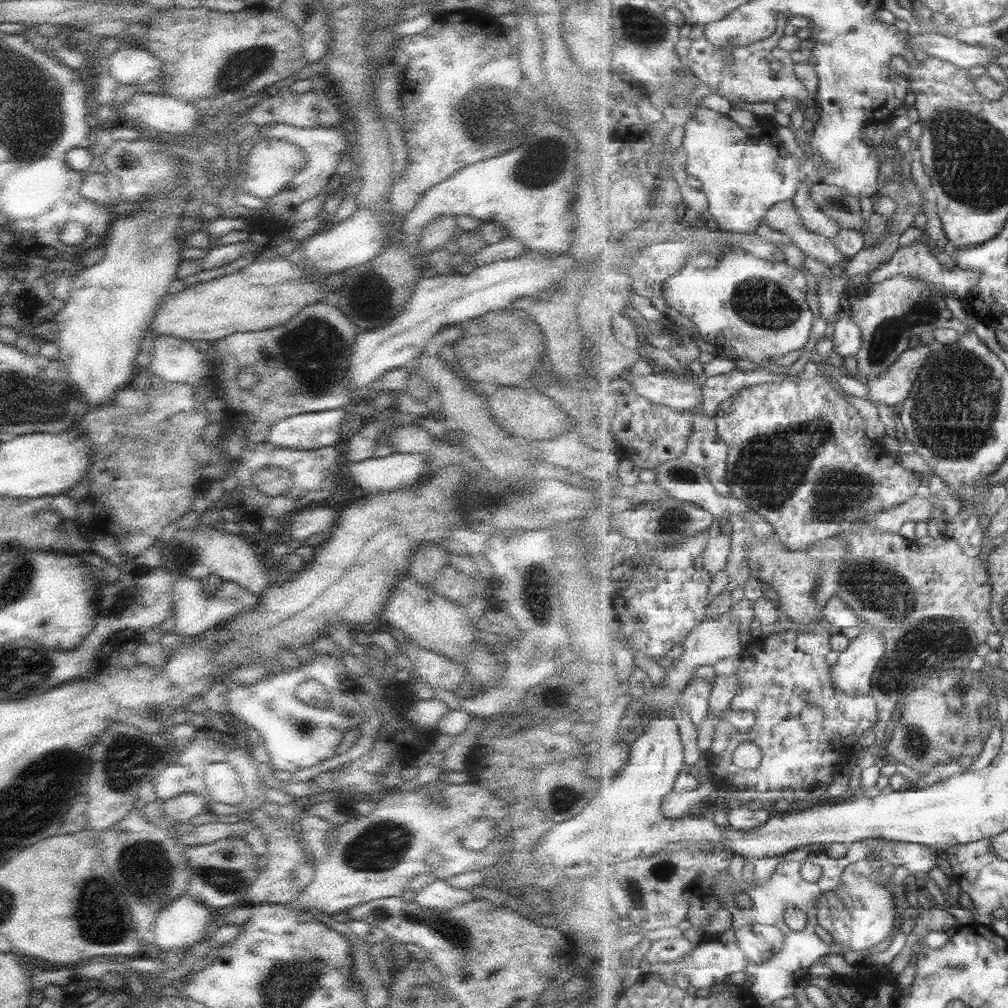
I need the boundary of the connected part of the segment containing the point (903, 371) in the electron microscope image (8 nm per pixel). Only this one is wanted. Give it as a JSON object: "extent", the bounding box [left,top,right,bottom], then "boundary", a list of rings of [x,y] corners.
{"extent":[867,344,932,410],"boundary":[[[921,344],[905,351],[887,372],[867,381],[869,387],[867,400],[873,404],[885,404],[891,410],[905,401],[919,376],[923,362],[929,358],[931,352],[932,348]]]}

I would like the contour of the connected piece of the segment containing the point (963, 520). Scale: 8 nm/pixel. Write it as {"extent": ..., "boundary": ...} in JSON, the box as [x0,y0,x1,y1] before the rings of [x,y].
{"extent":[945,505,985,558],"boundary":[[[962,505],[948,523],[945,536],[961,544],[965,555],[971,558],[981,556],[985,533],[980,516],[972,505]]]}

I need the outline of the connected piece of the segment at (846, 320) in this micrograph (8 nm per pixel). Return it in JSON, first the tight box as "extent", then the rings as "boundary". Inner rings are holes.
{"extent":[832,311,863,357],"boundary":[[[841,311],[837,315],[834,324],[834,334],[832,335],[834,352],[841,357],[856,356],[863,346],[863,334],[861,328],[852,319],[851,313]]]}

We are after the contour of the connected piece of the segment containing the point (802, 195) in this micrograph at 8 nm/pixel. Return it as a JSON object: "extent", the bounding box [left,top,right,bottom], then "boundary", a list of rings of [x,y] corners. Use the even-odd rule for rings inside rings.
{"extent":[792,183,841,240],"boundary":[[[813,183],[802,184],[792,201],[795,203],[796,211],[799,213],[802,223],[811,232],[833,240],[834,236],[837,236],[837,233],[841,230],[840,224],[821,212],[821,209],[815,204],[808,193],[812,186]]]}

